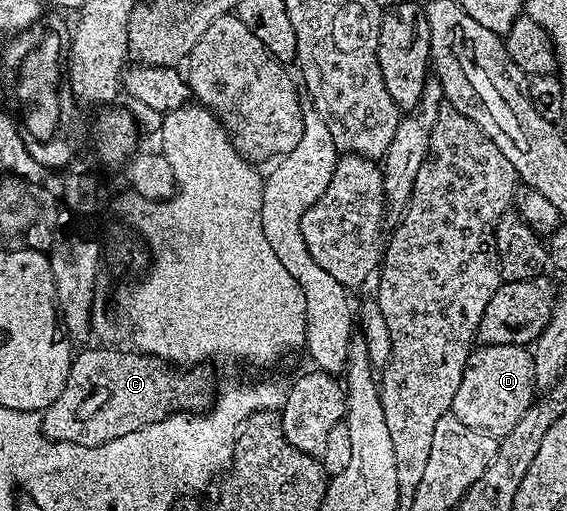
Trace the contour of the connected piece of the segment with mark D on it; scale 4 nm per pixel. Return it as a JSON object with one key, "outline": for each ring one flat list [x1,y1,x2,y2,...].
{"outline":[[514,343,479,346,470,352,464,377,460,377,460,389,456,389,456,397,452,397,450,414,472,429,501,437,510,432,520,417,524,417,535,398,534,362,526,347,518,347]]}

